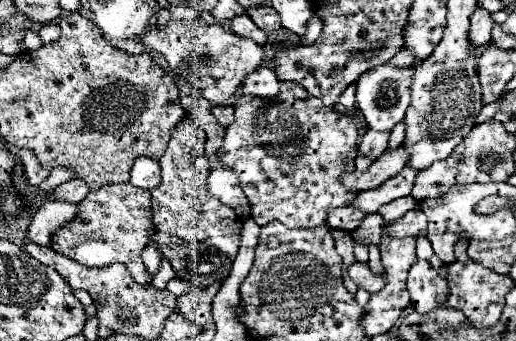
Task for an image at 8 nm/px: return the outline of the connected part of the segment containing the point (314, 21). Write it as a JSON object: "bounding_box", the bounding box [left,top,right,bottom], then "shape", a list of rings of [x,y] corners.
{"bounding_box":[301,16,323,44],"shape":[[[313,16],[313,18],[309,20],[309,26],[307,26],[307,36],[301,38],[301,42],[303,42],[303,44],[313,44],[313,42],[319,38],[321,28],[323,28],[321,18],[319,18],[319,16]]]}

